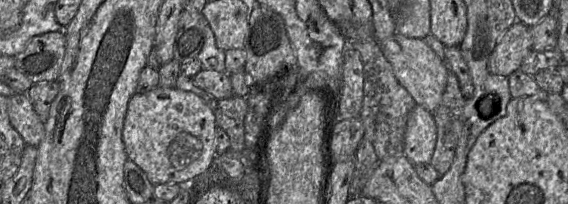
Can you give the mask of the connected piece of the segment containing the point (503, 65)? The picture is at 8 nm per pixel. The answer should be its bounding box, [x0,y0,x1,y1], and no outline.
[488,21,533,77]

